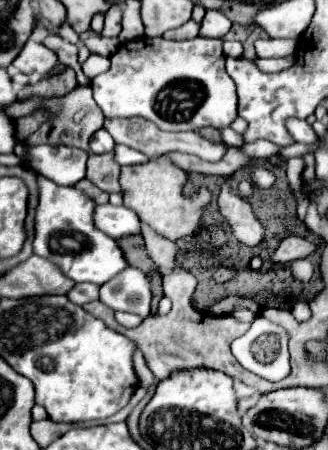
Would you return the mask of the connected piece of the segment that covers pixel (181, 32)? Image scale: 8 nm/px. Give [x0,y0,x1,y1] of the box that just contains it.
[164,20,200,40]

